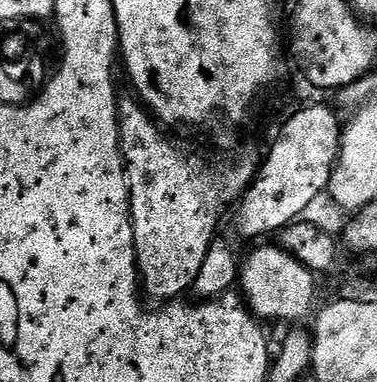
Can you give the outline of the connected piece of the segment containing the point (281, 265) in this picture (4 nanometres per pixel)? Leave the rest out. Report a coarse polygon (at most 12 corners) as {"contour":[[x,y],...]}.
{"contour":[[283,247],[243,262],[246,304],[265,322],[303,322],[317,274]]}

